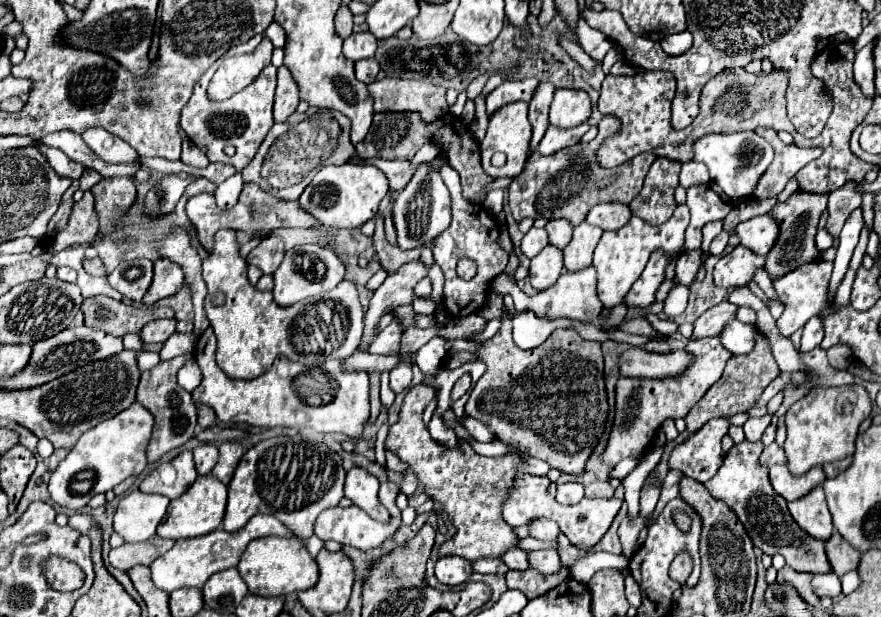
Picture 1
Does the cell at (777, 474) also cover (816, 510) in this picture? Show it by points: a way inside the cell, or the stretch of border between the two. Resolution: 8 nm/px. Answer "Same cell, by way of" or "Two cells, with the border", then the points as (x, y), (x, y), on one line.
Two cells, with the border (788, 503), (802, 498), (813, 490), (815, 486), (822, 484)

